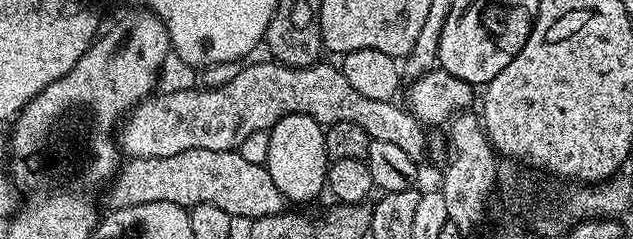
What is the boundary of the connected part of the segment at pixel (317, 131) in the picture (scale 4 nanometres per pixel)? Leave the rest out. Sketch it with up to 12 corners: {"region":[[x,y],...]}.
{"region":[[286,115],[267,134],[266,168],[285,202],[325,192],[325,126]]}

